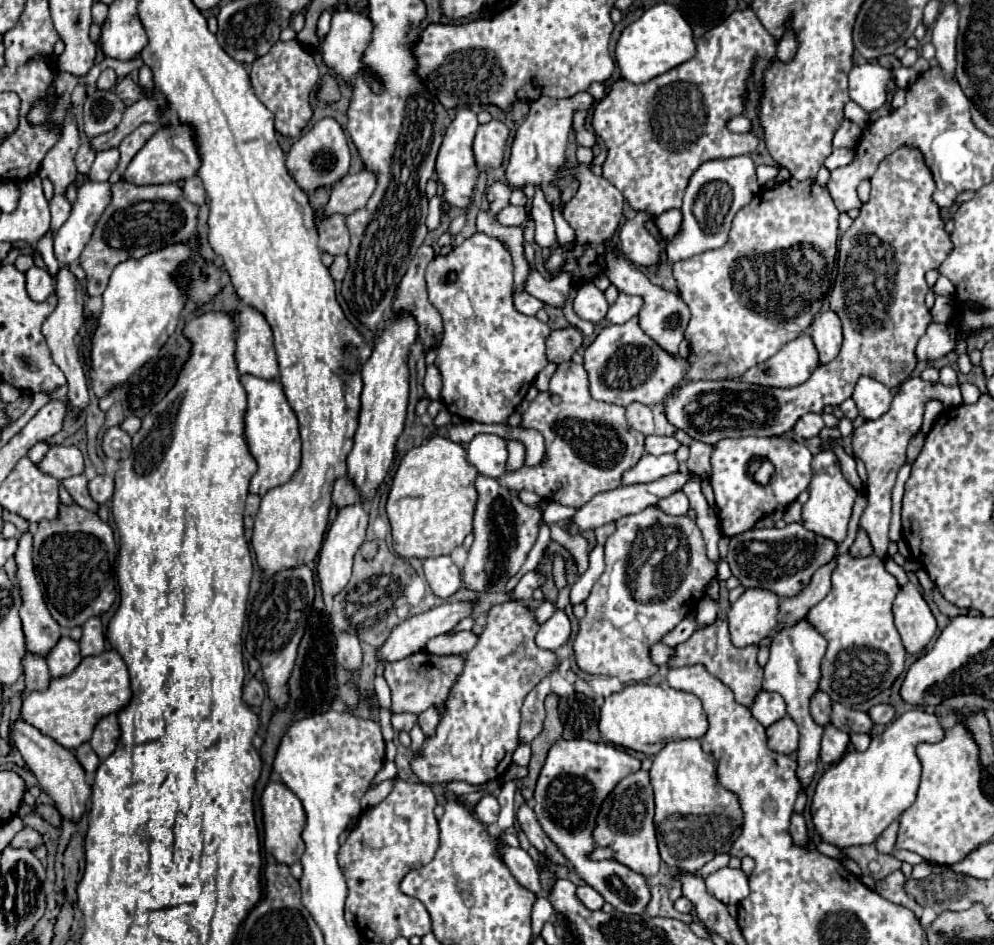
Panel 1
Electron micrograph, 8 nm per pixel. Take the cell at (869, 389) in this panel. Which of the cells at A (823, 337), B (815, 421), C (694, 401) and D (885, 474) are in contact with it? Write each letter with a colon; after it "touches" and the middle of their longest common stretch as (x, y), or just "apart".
A: apart
B: apart
C: touches (870, 378)
D: touches (884, 413)

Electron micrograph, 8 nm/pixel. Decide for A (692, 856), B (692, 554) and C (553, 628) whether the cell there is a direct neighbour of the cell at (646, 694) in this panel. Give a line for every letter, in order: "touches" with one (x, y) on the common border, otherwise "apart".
A: touches (675, 740)
B: touches (636, 681)
C: apart

